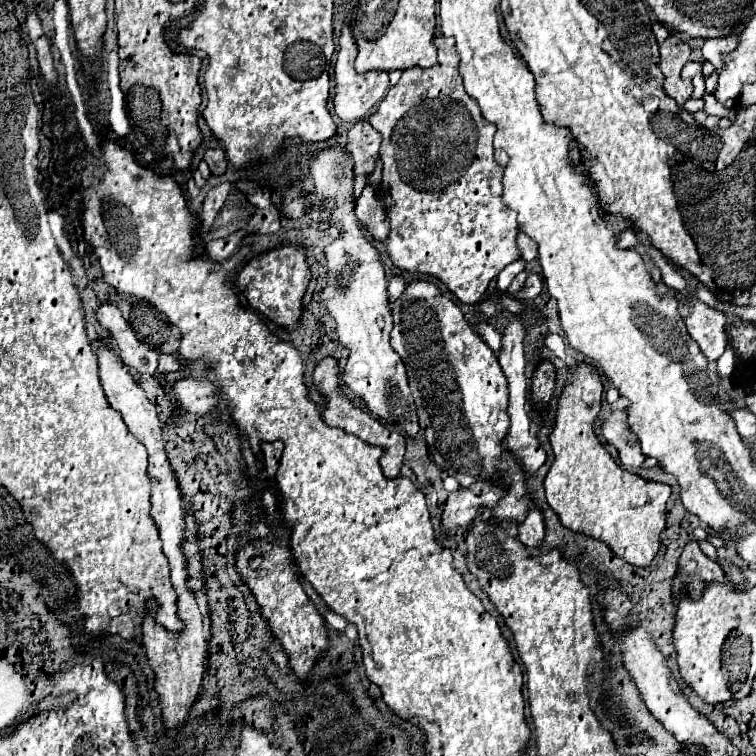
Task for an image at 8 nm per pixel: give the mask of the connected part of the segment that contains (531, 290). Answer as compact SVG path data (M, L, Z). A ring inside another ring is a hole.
M530 272L528 278L526 278L526 282L524 282L524 286L522 286L522 290L520 290L520 298L524 298L524 300L536 298L540 294L542 286L544 286L544 278L540 274Z

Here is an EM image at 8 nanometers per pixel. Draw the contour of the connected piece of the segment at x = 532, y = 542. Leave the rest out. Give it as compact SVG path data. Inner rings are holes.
M530 504L528 506L528 514L526 518L516 524L516 532L518 532L518 538L526 544L526 546L538 546L544 538L544 518L542 518L542 512Z

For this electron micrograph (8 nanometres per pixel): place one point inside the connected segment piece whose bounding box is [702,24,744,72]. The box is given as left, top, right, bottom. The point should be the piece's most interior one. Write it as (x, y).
(714, 51)

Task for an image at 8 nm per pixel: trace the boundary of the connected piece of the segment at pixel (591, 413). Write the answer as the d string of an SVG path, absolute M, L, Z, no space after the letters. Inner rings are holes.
M578 362L566 376L566 384L556 408L556 422L550 432L554 462L544 478L546 500L566 528L574 532L584 532L588 536L606 542L612 548L612 552L624 558L628 564L648 566L660 548L658 536L664 528L664 506L670 496L670 486L630 474L628 470L618 466L614 458L606 452L606 448L596 438L596 428L594 428L598 414L602 410L600 398L602 398L602 382L596 368L586 362Z

